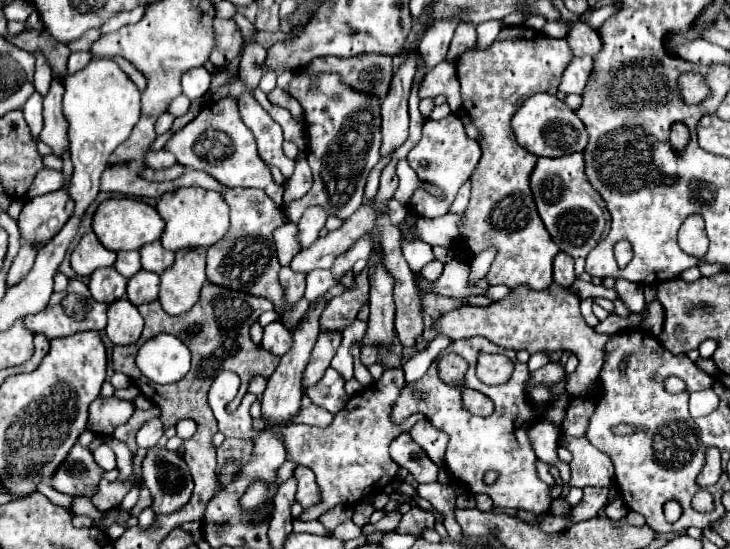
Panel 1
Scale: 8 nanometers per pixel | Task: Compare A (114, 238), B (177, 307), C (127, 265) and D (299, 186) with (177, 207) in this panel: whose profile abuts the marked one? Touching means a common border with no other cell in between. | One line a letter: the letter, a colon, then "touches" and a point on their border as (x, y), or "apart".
A: touches (163, 221)
B: touches (191, 248)
C: apart
D: apart

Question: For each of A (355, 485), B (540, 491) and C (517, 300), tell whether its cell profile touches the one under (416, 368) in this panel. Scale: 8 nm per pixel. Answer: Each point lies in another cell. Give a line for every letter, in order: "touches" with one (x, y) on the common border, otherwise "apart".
A: touches (403, 375)
B: touches (419, 378)
C: touches (447, 335)

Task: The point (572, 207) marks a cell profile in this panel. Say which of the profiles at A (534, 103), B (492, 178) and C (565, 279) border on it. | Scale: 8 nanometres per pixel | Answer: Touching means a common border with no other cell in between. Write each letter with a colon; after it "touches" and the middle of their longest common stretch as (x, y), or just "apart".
A: touches (560, 156)
B: touches (538, 211)
C: touches (573, 261)

